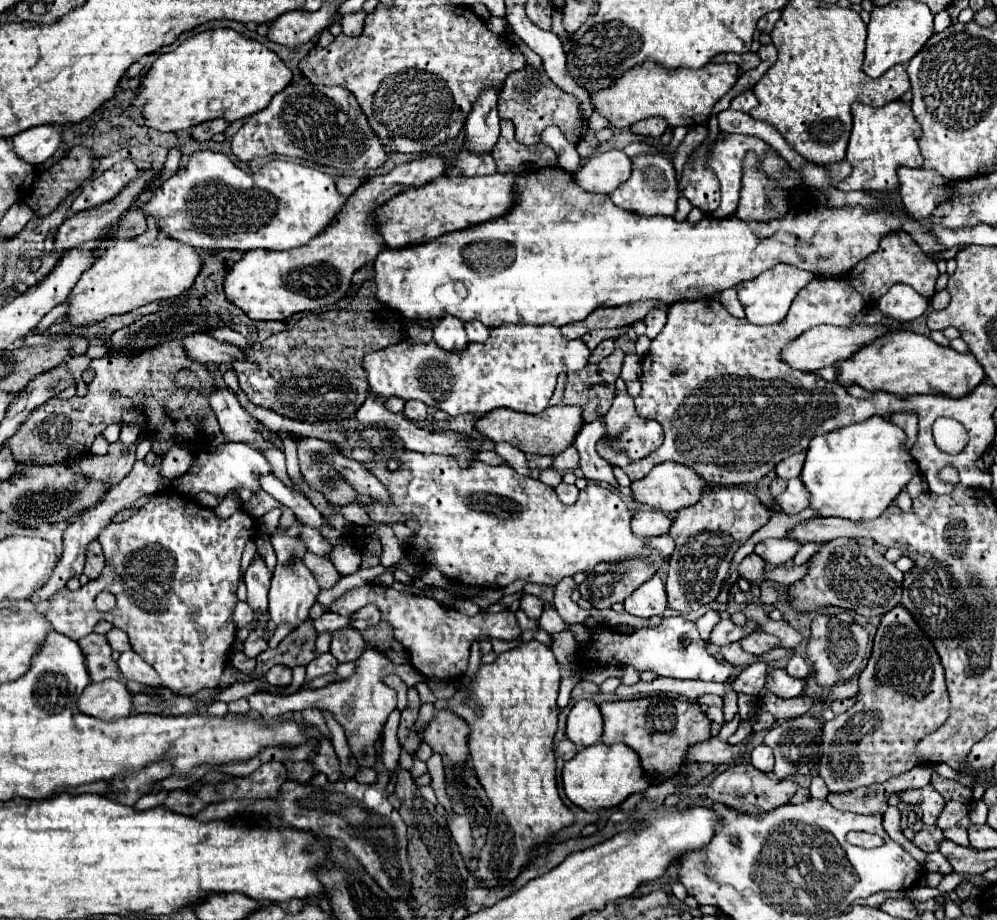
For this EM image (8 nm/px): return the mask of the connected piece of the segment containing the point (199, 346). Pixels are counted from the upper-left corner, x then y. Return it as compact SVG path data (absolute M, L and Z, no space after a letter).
M195 333L195 335L187 335L181 339L181 345L185 349L185 355L201 365L207 363L225 363L225 361L233 361L233 359L241 359L241 349L227 345L227 343L219 343L213 337L205 335L205 333Z

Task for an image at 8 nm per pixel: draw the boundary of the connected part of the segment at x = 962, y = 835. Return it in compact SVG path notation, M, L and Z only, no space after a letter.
M935 771L931 775L931 785L945 799L945 807L939 813L935 825L941 827L943 835L947 839L951 839L953 843L969 847L967 827L971 825L971 821L969 821L969 807L973 803L971 787L967 787L967 785L963 785L959 781L953 781L953 779L945 779Z

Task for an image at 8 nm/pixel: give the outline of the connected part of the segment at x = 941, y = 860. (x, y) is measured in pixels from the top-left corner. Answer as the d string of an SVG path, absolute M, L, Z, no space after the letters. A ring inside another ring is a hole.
M939 851L927 853L925 863L923 863L923 869L925 869L927 873L935 871L935 873L943 873L943 875L953 872L951 865L949 865L949 861L945 861L945 857L943 857Z

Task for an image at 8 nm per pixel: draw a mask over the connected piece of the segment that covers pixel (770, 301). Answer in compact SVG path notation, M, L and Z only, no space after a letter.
M779 263L775 265L773 269L769 271L763 271L759 277L751 279L751 281L745 281L737 287L737 295L739 295L739 301L747 313L747 321L753 323L753 325L773 325L773 323L781 323L781 319L785 319L789 307L791 307L791 301L795 299L795 295L811 281L815 279L813 273L809 271L803 271L799 267L793 267L793 265L785 265L785 263Z

